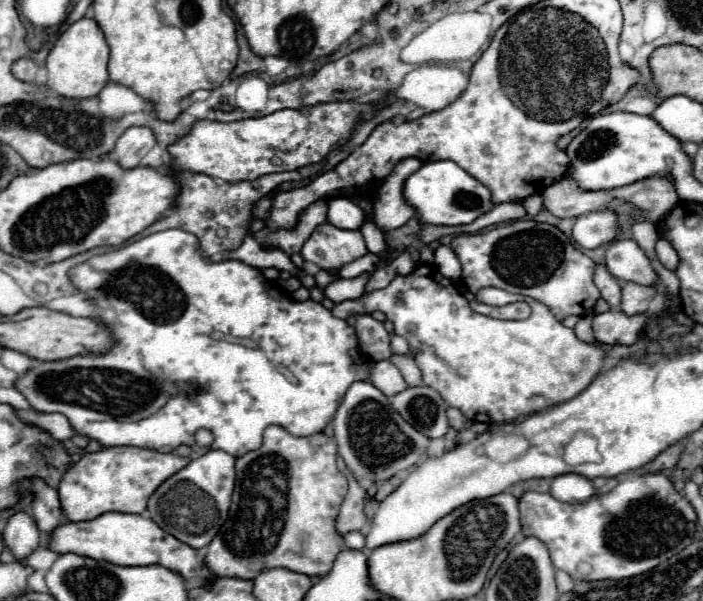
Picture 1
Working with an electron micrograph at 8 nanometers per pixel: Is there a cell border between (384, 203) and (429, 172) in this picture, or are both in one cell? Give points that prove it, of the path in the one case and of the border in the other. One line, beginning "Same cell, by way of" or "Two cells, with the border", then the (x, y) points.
Two cells, with the border (415, 216), (414, 208), (411, 208), (406, 203), (402, 191), (404, 181), (415, 170), (418, 170), (423, 165), (423, 162)

